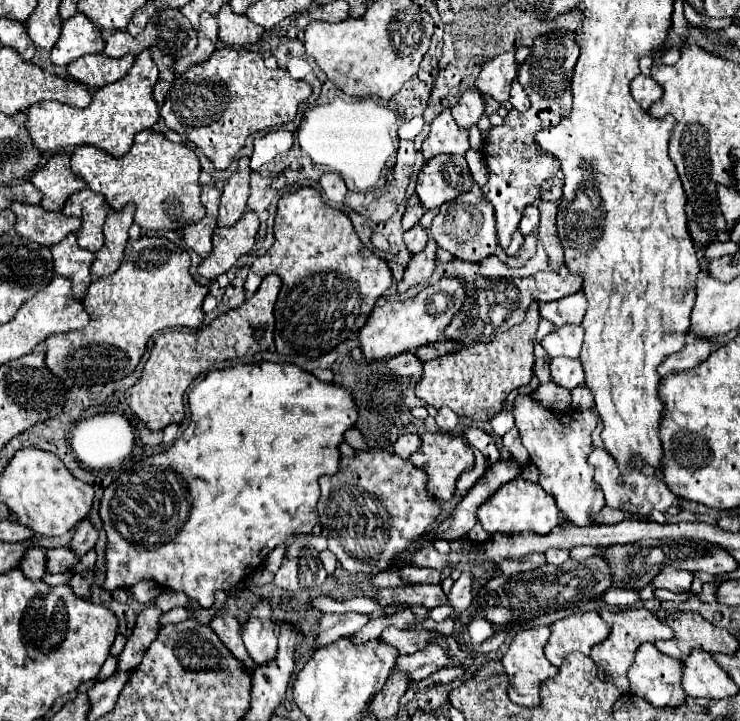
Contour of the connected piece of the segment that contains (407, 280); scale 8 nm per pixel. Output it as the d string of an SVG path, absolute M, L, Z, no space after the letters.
M430 238L430 242L426 244L426 248L422 252L412 254L410 264L406 268L406 274L398 282L398 292L406 292L408 288L430 280L430 276L436 268L436 250L438 250L438 244L434 238Z

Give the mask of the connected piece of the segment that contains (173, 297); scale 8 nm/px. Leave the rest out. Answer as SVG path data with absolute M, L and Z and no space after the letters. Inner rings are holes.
M142 234L138 240L128 240L124 258L120 268L110 274L102 276L90 284L82 304L90 314L90 322L82 330L54 334L46 344L46 364L54 374L62 374L62 380L76 380L82 386L102 384L126 378L138 366L150 336L166 326L178 328L200 328L204 322L202 302L208 294L206 286L200 286L190 276L190 254L184 248L178 248L174 242L164 238L164 234ZM82 332L86 332L86 358L82 358Z

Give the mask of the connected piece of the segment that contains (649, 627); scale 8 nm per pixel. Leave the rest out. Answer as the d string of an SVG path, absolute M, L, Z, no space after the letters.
M602 608L598 614L602 616L602 620L606 624L610 624L612 632L604 642L600 642L600 644L596 644L592 648L590 658L596 662L598 674L600 674L600 678L604 682L614 682L614 686L618 686L622 692L628 692L628 676L626 676L626 672L634 662L634 652L638 650L638 646L644 644L644 642L672 640L674 632L666 622L658 620L656 614L652 614L650 610L644 610L644 608L628 608L624 612L610 612L608 608Z

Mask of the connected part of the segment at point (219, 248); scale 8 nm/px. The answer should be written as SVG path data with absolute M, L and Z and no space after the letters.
M244 212L242 218L228 228L216 228L212 236L214 250L198 266L198 274L214 280L220 274L226 274L242 254L248 254L256 242L258 216L254 212Z

